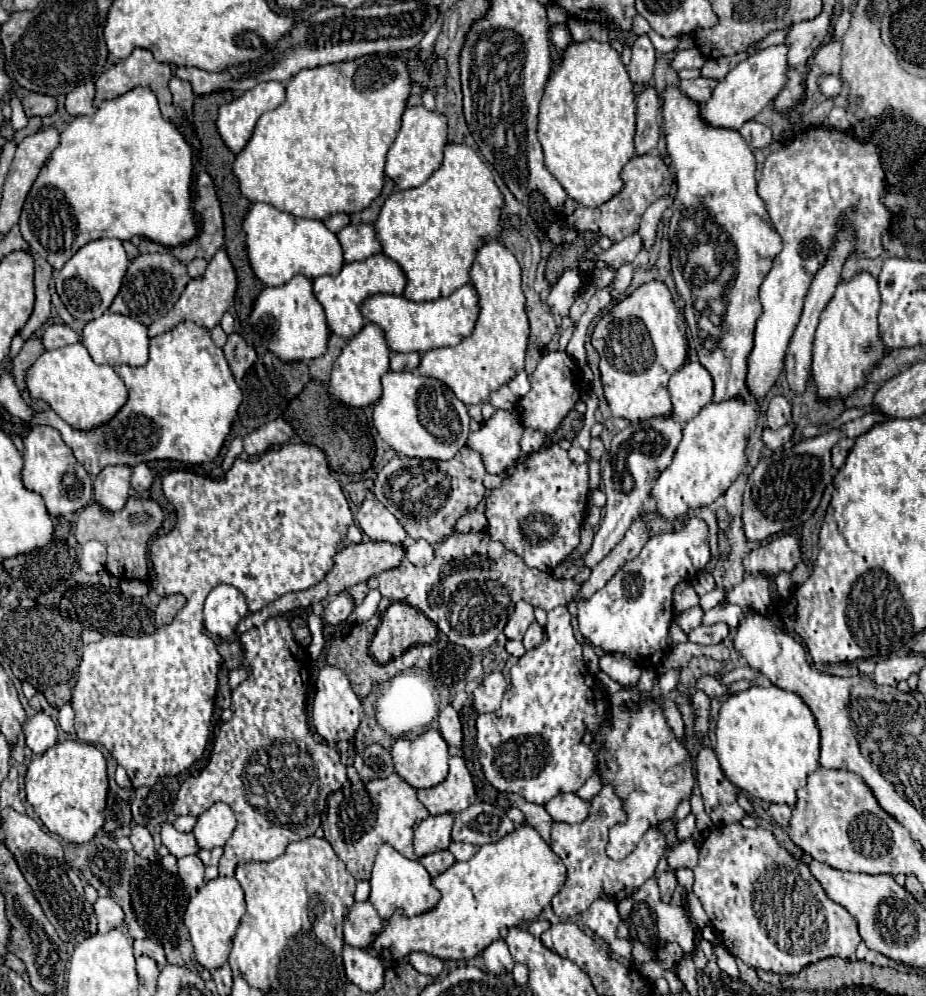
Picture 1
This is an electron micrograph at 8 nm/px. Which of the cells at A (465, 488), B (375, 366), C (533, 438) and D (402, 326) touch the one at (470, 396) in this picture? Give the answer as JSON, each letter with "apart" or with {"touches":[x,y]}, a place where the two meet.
{"A":"apart","B":"apart","C":"apart","D":{"touches":[472,329]}}

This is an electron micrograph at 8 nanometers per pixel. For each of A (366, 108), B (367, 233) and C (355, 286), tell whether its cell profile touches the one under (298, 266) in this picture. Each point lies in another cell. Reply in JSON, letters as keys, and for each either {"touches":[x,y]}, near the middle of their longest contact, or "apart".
{"A":{"touches":[286,211]},"B":{"touches":[341,247]},"C":{"touches":[331,274]}}

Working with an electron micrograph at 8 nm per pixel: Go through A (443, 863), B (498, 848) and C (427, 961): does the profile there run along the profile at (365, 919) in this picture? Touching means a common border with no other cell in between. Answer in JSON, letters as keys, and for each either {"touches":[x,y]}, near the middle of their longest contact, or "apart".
{"A":"apart","B":{"touches":[376,935]},"C":"apart"}

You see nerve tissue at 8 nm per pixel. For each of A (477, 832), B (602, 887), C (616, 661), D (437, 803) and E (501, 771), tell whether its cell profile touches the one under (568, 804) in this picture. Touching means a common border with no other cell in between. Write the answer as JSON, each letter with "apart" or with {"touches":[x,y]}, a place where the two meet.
{"A":"apart","B":{"touches":[579,822]},"C":"apart","D":"apart","E":{"touches":[558,794]}}

